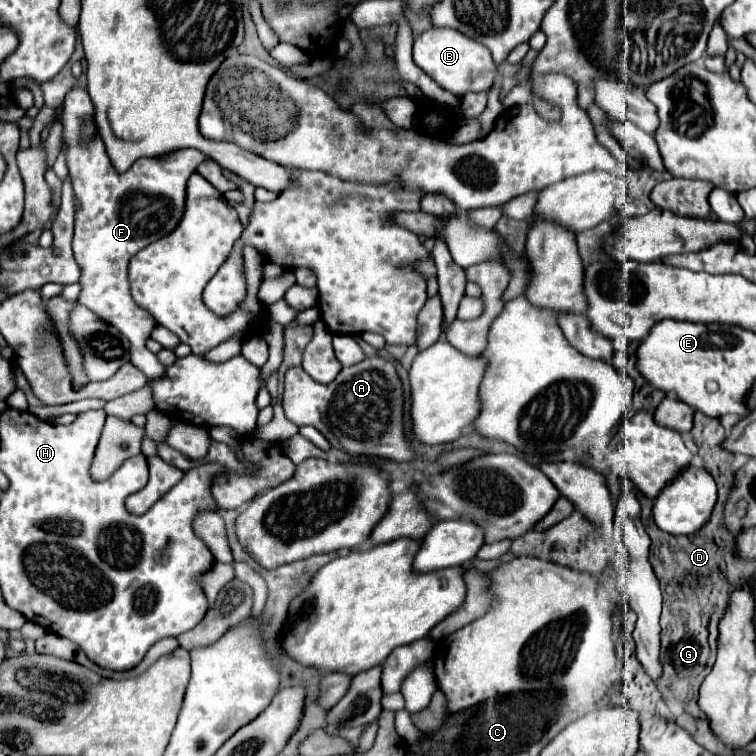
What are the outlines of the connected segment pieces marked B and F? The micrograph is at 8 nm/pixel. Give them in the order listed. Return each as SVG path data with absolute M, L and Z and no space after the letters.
M433 27L417 35L413 43L413 61L445 91L459 97L467 93L487 93L493 87L497 75L497 65L493 63L489 49L455 29Z
M73 87L65 95L61 141L67 147L67 169L75 197L81 205L75 211L73 233L73 255L81 269L81 293L77 301L91 309L99 319L117 327L131 343L131 363L149 379L157 379L163 375L165 367L145 347L145 341L155 327L155 319L131 299L127 263L137 251L177 227L185 207L185 183L189 175L195 173L197 165L207 159L207 155L195 149L179 149L167 159L137 159L125 173L117 173L111 167L99 135L87 145L79 143L81 119L93 113L95 111L87 89Z

